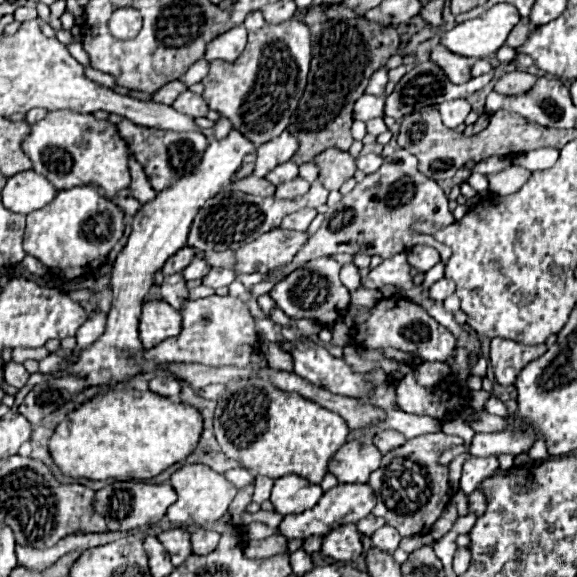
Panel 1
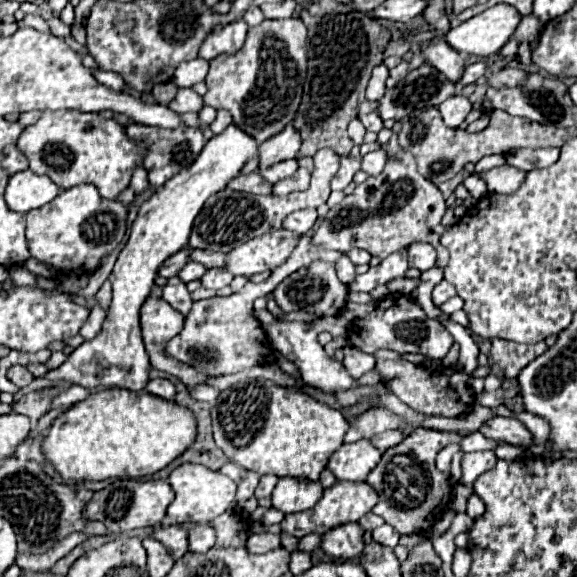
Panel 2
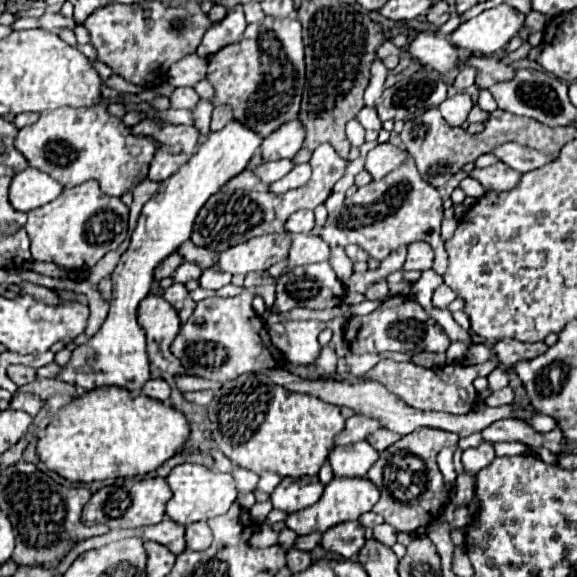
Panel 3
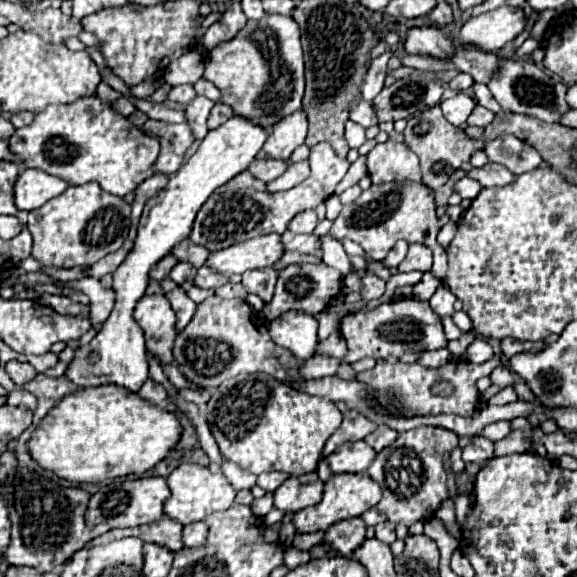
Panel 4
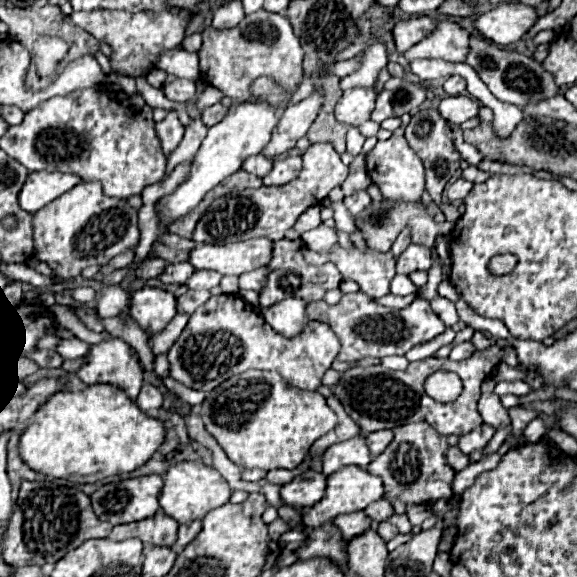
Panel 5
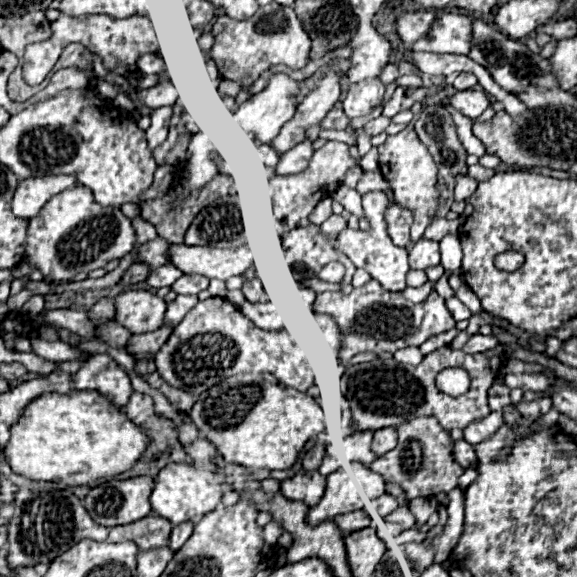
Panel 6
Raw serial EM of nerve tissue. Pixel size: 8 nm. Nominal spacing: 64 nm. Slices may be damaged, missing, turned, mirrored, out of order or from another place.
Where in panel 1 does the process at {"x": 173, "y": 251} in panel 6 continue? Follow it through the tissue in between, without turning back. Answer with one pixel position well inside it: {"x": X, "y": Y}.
{"x": 278, "y": 248}

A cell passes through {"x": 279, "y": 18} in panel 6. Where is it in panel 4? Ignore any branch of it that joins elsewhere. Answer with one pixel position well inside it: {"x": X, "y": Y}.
{"x": 261, "y": 74}

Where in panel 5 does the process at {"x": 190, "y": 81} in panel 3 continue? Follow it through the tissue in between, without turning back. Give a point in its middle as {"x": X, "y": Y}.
{"x": 181, "y": 65}

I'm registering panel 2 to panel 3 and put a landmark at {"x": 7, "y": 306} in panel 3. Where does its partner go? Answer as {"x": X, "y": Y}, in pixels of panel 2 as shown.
{"x": 7, "y": 306}

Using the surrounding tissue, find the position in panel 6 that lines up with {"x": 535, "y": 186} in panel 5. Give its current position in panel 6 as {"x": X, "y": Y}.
{"x": 542, "y": 183}

